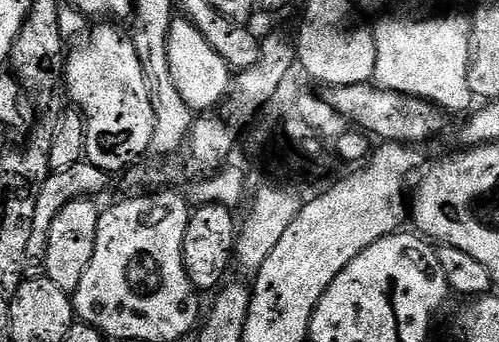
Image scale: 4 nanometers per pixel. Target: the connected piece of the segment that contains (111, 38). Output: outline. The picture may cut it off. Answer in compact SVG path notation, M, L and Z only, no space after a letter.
M99 24L95 31L92 29L90 33L86 35L87 42L83 42L75 51L68 53L65 58L65 65L63 68L63 73L61 75L62 81L65 83L65 90L67 86L67 94L69 97L75 101L74 109L78 111L84 119L85 122L85 158L86 161L92 162L97 168L101 168L108 176L115 176L115 173L120 170L120 172L126 171L128 167L132 165L136 160L134 158L139 158L148 149L152 149L153 143L155 141L155 109L153 108L153 100L151 99L151 87L147 85L147 77L143 71L143 65L141 60L137 56L137 48L135 47L134 41L130 37L127 38L118 30L118 25L115 24Z

